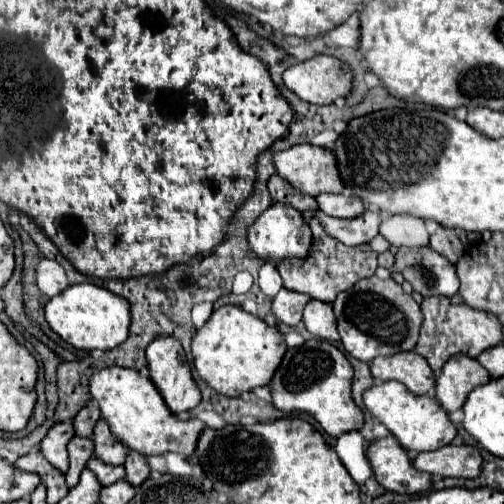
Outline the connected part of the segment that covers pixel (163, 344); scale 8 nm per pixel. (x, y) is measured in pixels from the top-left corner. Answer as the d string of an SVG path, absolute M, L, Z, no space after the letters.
M170 336L154 340L146 348L146 360L148 360L148 370L150 370L150 380L154 382L154 386L162 394L162 398L172 414L178 416L178 414L188 412L200 404L200 390L196 388L196 384L190 376L190 366L188 366L188 360L186 360L184 350L178 344L178 340L170 338Z

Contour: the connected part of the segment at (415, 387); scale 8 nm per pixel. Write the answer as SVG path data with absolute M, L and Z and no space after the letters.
M398 352L392 356L378 356L370 362L370 372L376 380L396 380L408 386L416 396L428 394L434 388L434 374L426 360L414 352Z

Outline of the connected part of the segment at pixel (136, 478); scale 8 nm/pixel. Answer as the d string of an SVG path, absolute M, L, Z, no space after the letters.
M130 452L126 462L124 462L124 468L126 468L126 482L130 482L130 486L140 486L146 478L148 478L148 462L142 454L138 452Z

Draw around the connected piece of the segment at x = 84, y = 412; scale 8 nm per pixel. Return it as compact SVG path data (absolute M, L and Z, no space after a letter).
M86 404L72 420L74 424L74 434L76 436L82 436L82 438L88 438L92 436L92 428L94 424L100 420L100 410L96 404Z

